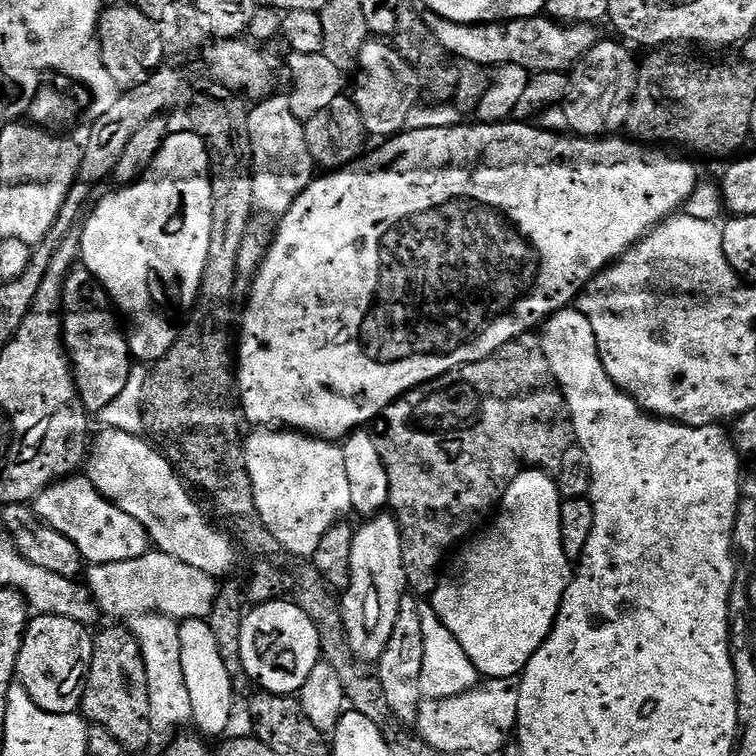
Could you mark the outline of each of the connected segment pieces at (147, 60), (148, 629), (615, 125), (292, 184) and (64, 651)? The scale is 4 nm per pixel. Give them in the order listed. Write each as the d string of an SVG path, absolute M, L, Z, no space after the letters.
M124 4L118 5L117 8L105 7L104 11L100 13L98 37L102 62L106 66L110 78L114 78L117 86L140 84L148 75L165 63L166 49L160 37L160 32L154 26L154 22L150 22L150 18L146 18L146 14L140 12L139 7L127 8Z
M150 612L147 616L138 616L135 617L131 621L130 624L131 632L136 635L136 641L138 642L138 646L142 650L142 658L146 662L146 678L148 679L148 689L150 690L150 722L152 723L153 733L157 737L164 736L167 732L175 733L177 730L175 728L180 728L185 723L186 725L192 719L192 707L190 706L190 694L186 690L186 686L184 685L184 679L182 678L182 642L180 641L180 624L177 621L174 621L169 618L169 616L162 616L158 612Z
M601 39L571 69L562 109L564 108L564 120L572 127L569 129L575 135L608 138L619 133L616 131L623 129L628 123L632 99L636 96L638 60L632 57L633 49L627 43L616 40Z
M273 94L248 113L248 129L254 157L254 198L257 205L293 204L314 179L312 155L306 146L304 124L291 113L288 96Z
M36 614L29 619L16 663L16 680L38 707L58 715L80 712L90 674L93 639L93 633L85 625L65 616Z

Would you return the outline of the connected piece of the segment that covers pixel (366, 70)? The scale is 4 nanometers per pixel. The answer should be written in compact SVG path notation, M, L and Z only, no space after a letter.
M369 39L360 51L360 63L355 76L356 89L350 92L350 96L356 101L358 114L362 114L362 122L369 137L391 138L405 131L407 115L410 114L411 108L418 104L418 77L406 57L383 39Z

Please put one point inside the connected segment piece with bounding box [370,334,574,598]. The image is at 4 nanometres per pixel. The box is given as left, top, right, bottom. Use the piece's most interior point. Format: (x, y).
(451, 447)

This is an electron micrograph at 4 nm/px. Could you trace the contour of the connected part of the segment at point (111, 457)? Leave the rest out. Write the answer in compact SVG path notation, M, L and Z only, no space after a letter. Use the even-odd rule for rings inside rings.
M101 427L99 431L97 436L95 433L86 457L88 481L111 504L116 504L123 512L130 514L130 518L137 520L147 530L149 541L159 551L170 554L170 558L178 558L178 562L186 562L186 566L194 566L194 570L202 570L202 574L210 574L217 578L230 575L236 568L236 552L238 553L233 537L223 527L215 523L212 525L204 517L203 510L196 505L197 497L190 491L189 485L176 475L176 469L162 455L160 449L136 432L123 432L105 427Z

